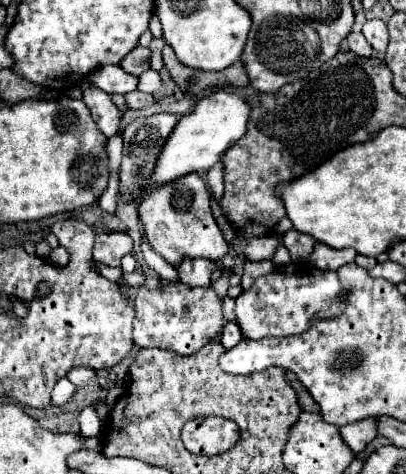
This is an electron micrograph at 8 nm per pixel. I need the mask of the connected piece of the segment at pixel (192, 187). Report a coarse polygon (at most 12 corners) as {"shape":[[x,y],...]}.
{"shape":[[197,173],[153,189],[137,211],[171,265],[229,245]]}

